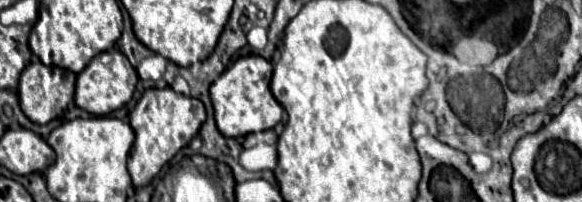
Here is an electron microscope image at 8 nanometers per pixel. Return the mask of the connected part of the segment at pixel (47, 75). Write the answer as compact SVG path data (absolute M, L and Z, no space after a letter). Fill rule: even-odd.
M33 61L31 65L25 67L21 79L19 79L19 101L23 113L39 125L49 123L51 119L59 117L62 111L67 108L73 100L75 92L75 73L59 67L47 67L41 61ZM59 97L59 99L57 99Z

